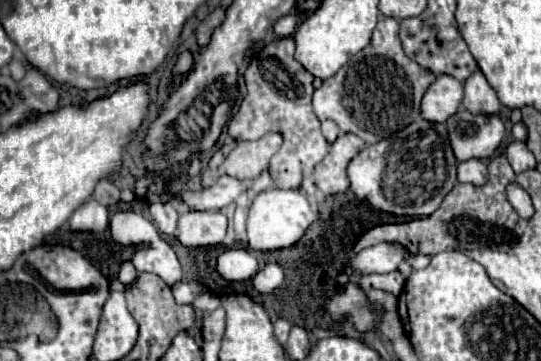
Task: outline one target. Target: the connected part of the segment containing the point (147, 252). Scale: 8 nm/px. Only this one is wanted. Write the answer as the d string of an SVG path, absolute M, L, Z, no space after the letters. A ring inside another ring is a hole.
M162 239L156 241L156 245L148 245L148 247L138 249L132 257L132 263L138 273L144 273L144 271L156 273L168 285L172 285L172 277L182 277L180 263L178 263L174 249L170 249L170 245ZM172 263L176 263L176 265L172 265Z

